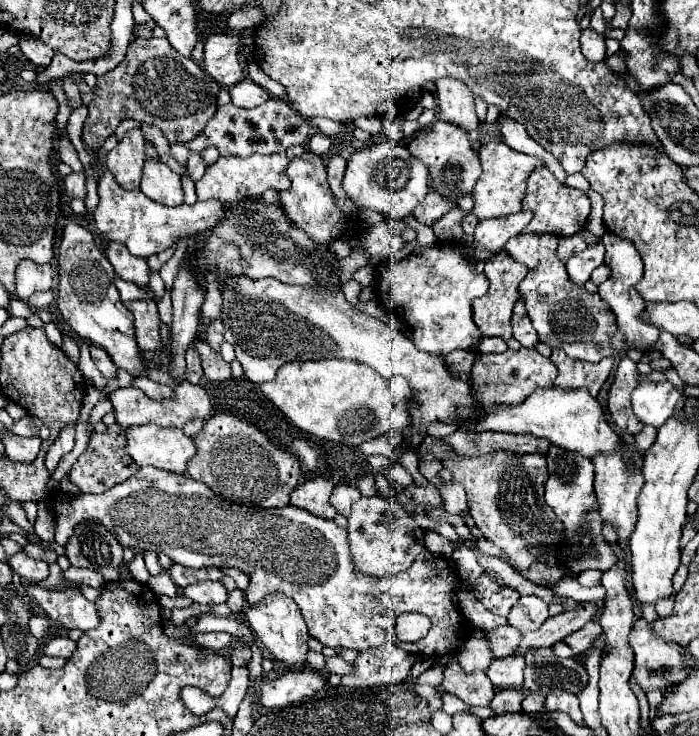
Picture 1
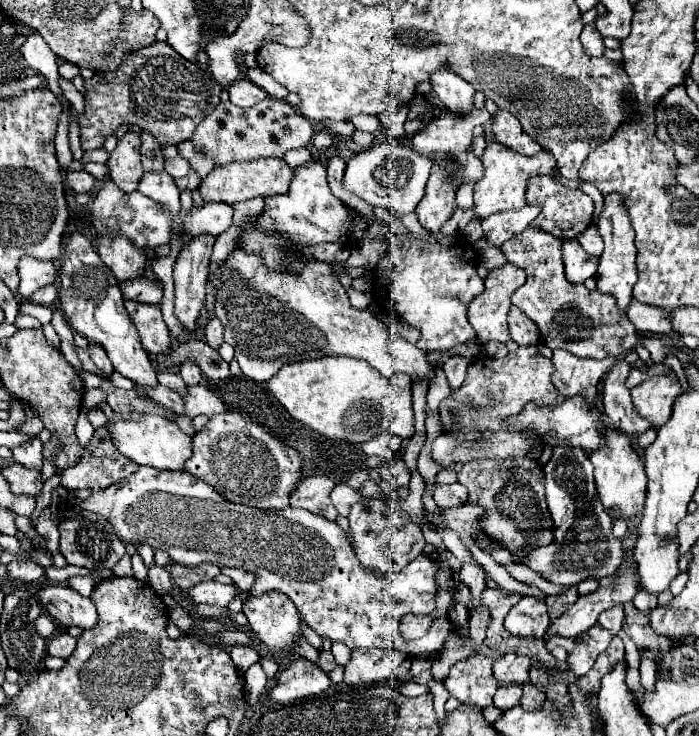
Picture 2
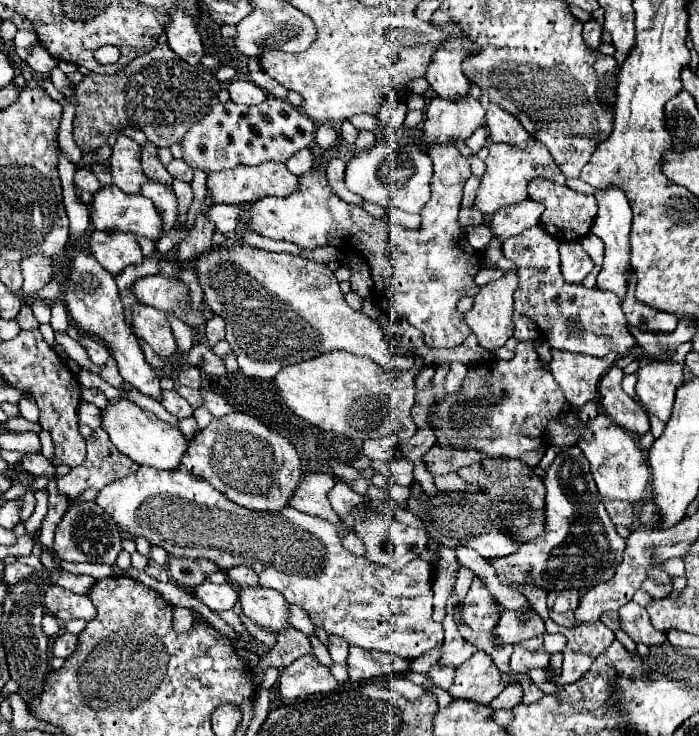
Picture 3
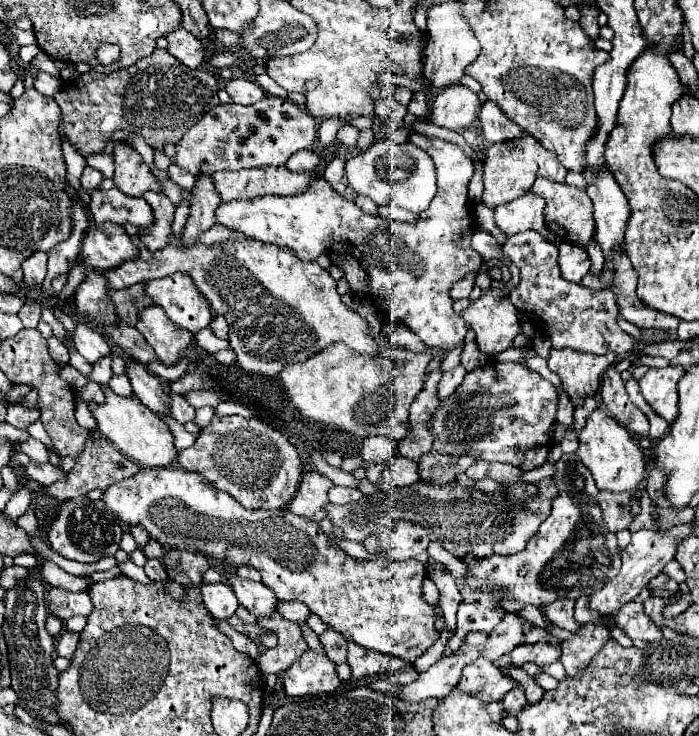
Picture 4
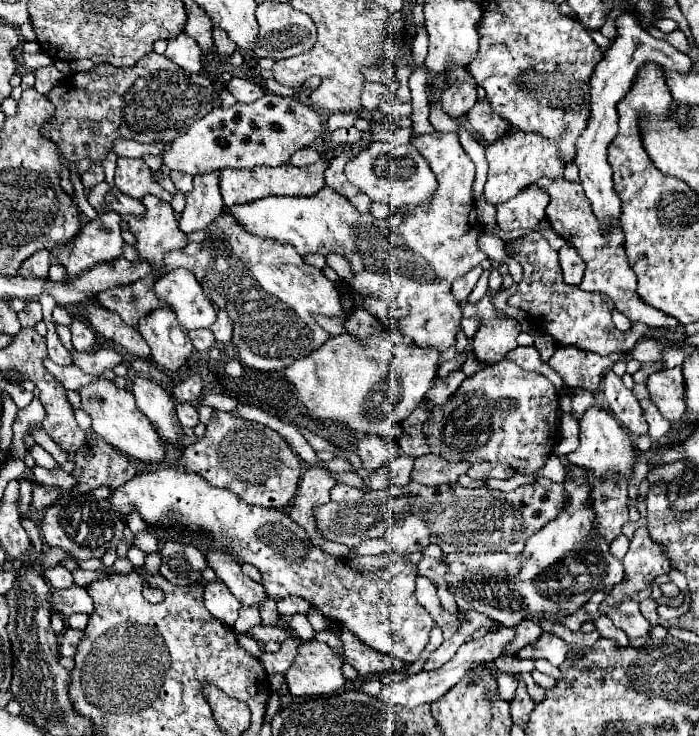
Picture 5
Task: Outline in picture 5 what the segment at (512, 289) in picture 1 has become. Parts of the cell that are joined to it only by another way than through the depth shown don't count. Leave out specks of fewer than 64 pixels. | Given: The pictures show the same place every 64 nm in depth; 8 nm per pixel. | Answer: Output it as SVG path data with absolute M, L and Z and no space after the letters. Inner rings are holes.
M484 296L478 304L466 304L464 318L480 320L480 328L472 338L476 358L494 364L518 346L516 336L520 334L520 322L516 318L502 318L492 304L492 296Z

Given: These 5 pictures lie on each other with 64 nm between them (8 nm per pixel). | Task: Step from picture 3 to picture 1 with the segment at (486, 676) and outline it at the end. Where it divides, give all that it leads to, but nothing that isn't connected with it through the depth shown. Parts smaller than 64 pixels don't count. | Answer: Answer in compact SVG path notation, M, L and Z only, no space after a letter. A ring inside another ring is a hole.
M454 658L444 668L442 686L470 706L488 706L494 698L494 686L486 674L464 674Z

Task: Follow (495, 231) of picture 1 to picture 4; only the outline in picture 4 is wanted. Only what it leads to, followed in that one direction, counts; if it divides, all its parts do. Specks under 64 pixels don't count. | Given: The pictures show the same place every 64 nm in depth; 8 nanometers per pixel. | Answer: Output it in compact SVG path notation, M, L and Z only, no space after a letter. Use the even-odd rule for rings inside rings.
M528 192L522 198L516 198L514 202L508 202L494 210L496 226L506 236L514 236L522 230L536 230L557 245L558 238L546 228L543 216L544 208L545 200Z

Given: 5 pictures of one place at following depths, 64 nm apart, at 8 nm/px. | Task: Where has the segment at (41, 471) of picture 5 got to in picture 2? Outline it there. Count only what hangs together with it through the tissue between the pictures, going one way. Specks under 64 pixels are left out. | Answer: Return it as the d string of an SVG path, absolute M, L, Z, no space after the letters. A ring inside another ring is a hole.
M32 438L22 446L12 448L12 458L14 462L26 466L26 468L36 468L42 470L42 442L40 438Z

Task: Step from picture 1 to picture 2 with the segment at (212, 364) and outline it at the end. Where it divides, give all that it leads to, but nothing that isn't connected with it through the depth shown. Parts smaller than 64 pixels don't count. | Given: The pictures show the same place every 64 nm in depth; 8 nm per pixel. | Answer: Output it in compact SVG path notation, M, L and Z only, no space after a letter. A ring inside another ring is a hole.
M190 340L186 344L178 344L174 356L166 356L166 354L154 356L154 360L160 364L160 370L170 368L172 364L182 364L186 358L194 358L200 364L202 372L212 380L226 380L230 376L228 362L224 362L220 354L212 350L206 342Z

